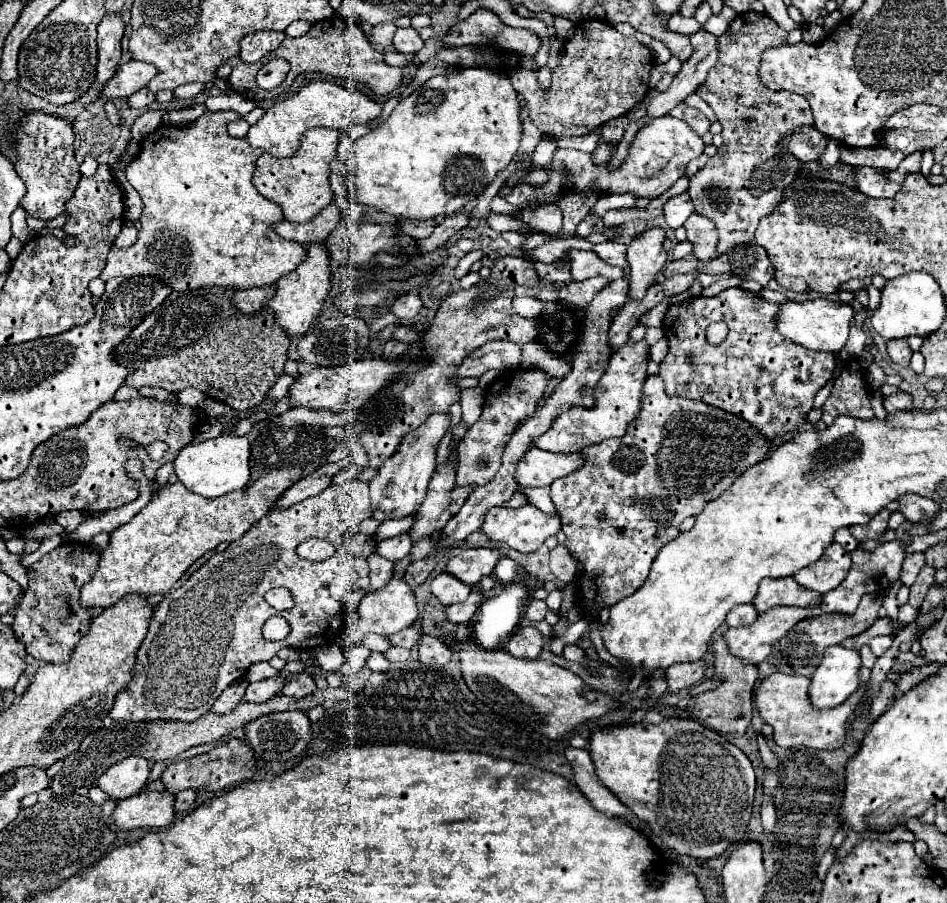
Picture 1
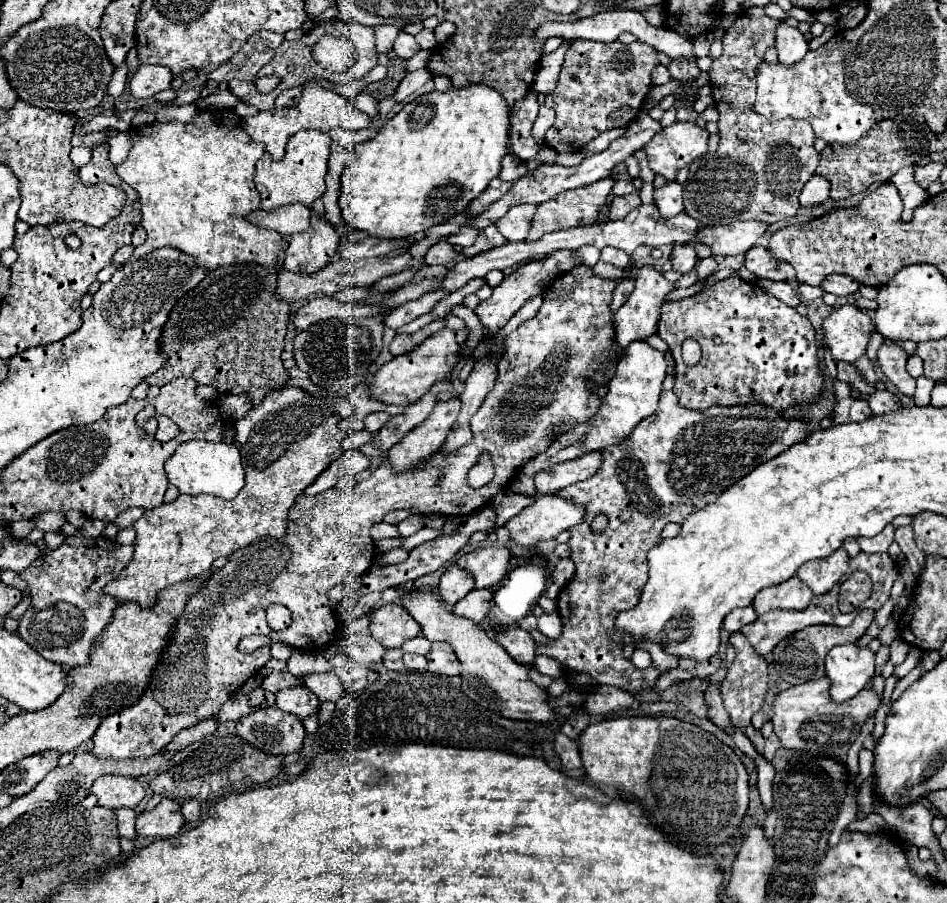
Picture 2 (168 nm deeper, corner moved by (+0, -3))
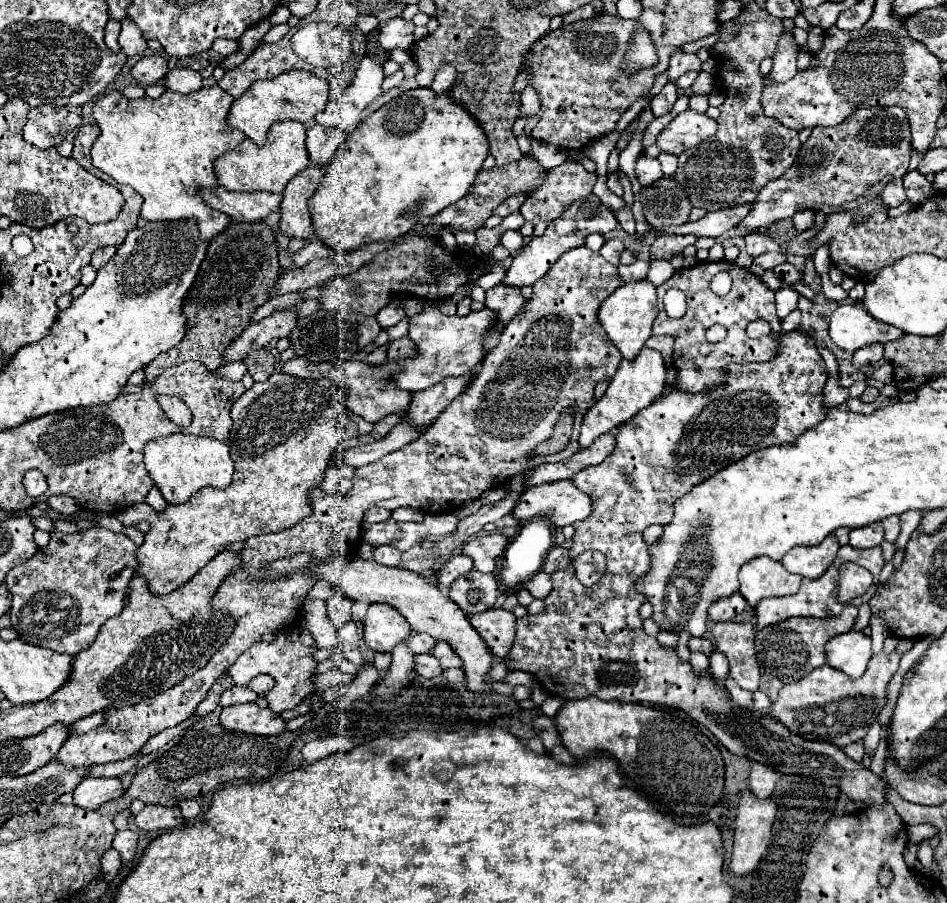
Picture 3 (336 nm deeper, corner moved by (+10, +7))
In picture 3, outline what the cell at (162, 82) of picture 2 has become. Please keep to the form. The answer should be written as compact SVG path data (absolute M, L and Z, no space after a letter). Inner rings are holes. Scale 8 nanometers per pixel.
M152 54L152 56L142 56L130 70L132 78L142 84L142 86L150 86L156 84L158 80L162 80L168 72L168 62L162 54Z

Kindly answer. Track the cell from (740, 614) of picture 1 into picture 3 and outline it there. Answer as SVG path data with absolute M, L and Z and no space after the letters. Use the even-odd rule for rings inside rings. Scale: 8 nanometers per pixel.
M740 592L732 594L732 598L720 598L712 608L710 608L710 618L714 622L724 622L724 620L734 620L742 610L746 610L746 600L742 598Z

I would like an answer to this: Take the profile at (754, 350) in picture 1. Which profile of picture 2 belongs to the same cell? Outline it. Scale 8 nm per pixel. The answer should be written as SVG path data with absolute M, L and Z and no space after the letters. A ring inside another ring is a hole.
M738 276L718 280L692 298L664 302L658 336L670 346L670 352L676 360L674 394L686 408L706 410L710 406L748 406L756 402L770 406L776 412L784 412L794 402L816 402L824 386L816 358L816 334L810 320L806 316L800 316L794 308L786 306L776 296L768 294L756 282L744 282ZM716 336L722 336L722 344L718 346L714 344ZM686 338L694 338L702 346L702 358L692 368L686 366L680 356L680 344Z

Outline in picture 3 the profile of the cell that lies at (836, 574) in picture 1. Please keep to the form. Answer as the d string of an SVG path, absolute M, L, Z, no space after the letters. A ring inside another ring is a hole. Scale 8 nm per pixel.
M828 536L824 542L816 544L816 546L796 546L792 548L782 564L786 566L786 570L800 574L804 578L820 578L828 566L834 562L836 552L838 552L840 544L834 536Z

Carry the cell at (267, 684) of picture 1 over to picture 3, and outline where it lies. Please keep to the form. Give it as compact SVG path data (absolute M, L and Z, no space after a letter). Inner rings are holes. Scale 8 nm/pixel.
M234 686L220 696L220 706L234 706L234 704L240 704L240 702L256 702L256 698L258 698L258 694L252 692L250 688Z

